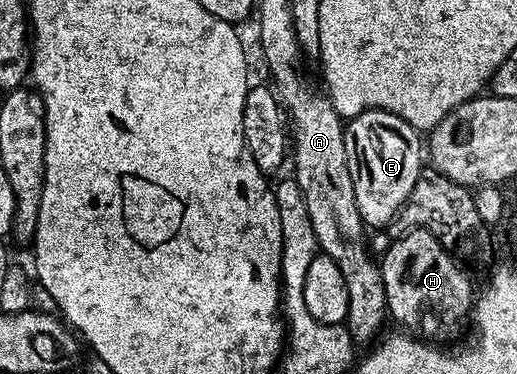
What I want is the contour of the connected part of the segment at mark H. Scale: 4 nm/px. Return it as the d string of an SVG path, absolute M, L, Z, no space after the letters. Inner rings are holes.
M415 228L407 232L402 238L392 239L388 243L385 255L379 258L381 275L383 276L383 288L385 289L385 309L388 317L398 322L402 331L414 336L420 336L425 340L432 340L434 343L441 344L446 340L453 340L457 333L464 328L465 322L470 321L471 311L475 301L475 289L473 282L465 275L465 270L460 261L454 258L448 250L439 244L431 232Z

